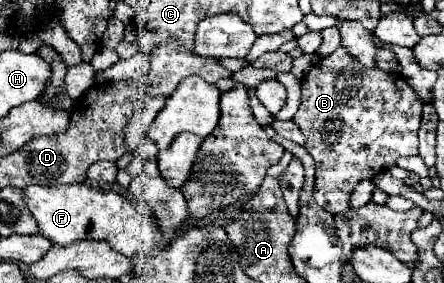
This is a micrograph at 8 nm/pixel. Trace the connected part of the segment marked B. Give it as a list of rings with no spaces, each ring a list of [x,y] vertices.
[[[342,46],[334,54],[318,60],[302,78],[302,100],[296,116],[292,118],[292,122],[306,136],[306,150],[316,162],[316,202],[332,214],[342,214],[348,210],[350,194],[358,182],[378,176],[394,166],[402,156],[416,156],[422,106],[424,102],[400,74],[394,78],[390,72],[384,72],[376,66],[360,66],[360,62],[356,62],[356,58],[352,58]]]

